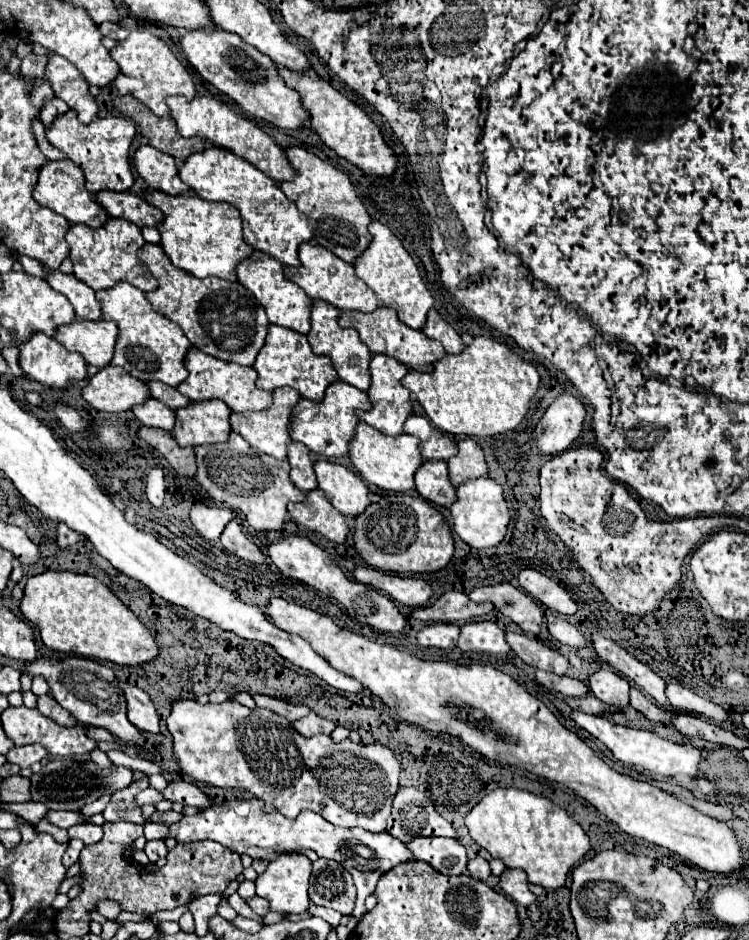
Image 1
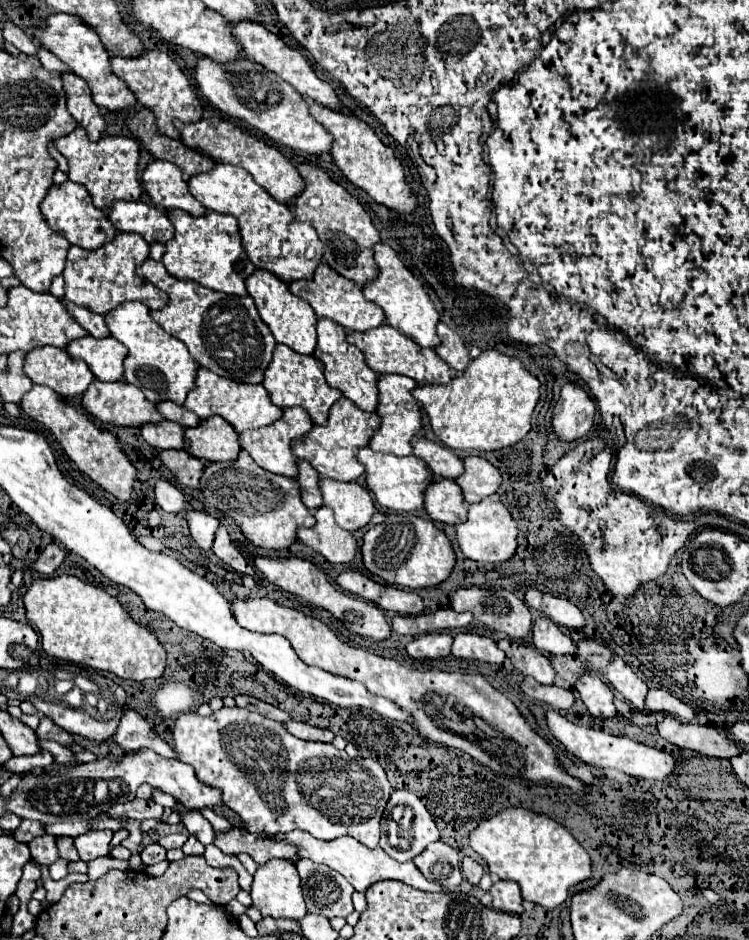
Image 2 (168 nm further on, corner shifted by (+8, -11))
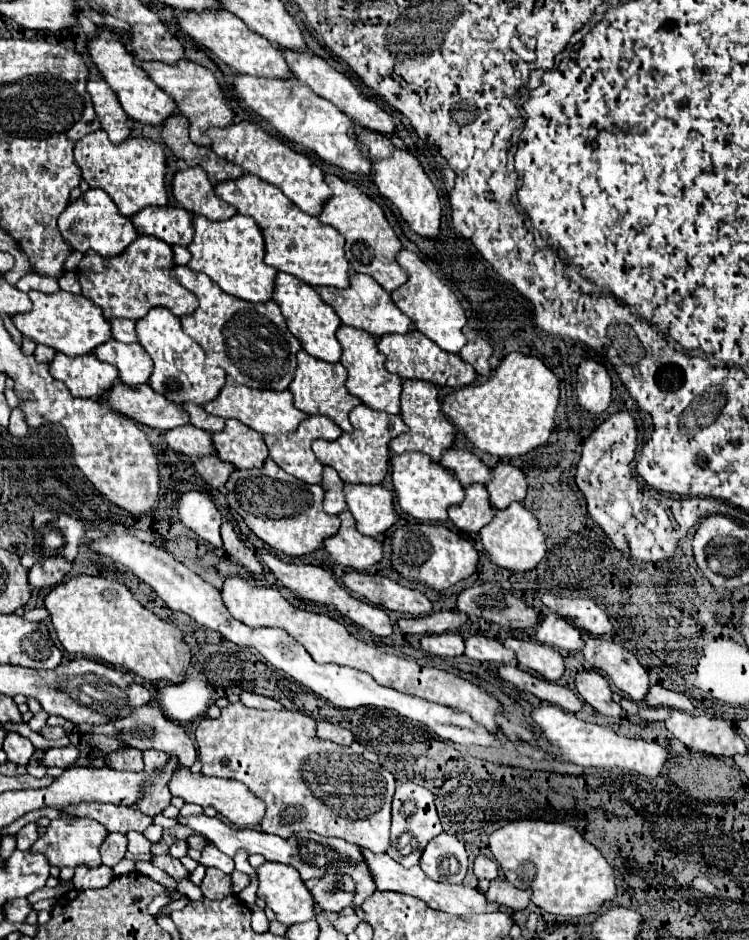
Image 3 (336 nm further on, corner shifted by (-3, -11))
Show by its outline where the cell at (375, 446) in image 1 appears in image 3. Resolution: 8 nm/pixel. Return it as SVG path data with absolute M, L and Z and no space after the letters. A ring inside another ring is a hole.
M390 452L390 468L392 468L390 476L392 476L394 494L398 498L400 508L406 514L410 514L422 522L446 520L448 518L448 514L446 514L448 506L460 504L464 498L464 488L454 478L454 474L450 470L446 470L444 466L432 462L426 454L418 454L418 452L394 454L394 452Z

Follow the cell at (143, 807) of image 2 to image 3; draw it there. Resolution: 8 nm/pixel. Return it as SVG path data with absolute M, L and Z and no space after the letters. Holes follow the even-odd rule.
M82 802L80 806L68 806L64 812L74 814L74 816L84 816L100 822L108 832L144 832L150 824L152 818L142 814L138 808L132 806L112 806L112 804L100 804L100 802Z

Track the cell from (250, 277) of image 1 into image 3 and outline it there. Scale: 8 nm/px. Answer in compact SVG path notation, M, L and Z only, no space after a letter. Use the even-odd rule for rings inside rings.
M278 272L276 274L276 288L272 292L272 300L280 306L284 318L286 318L288 330L298 338L298 342L302 344L302 348L310 356L324 360L324 362L338 362L340 360L342 348L336 342L336 330L342 322L340 322L338 314L328 304L322 302L322 298L318 296L318 292L312 286L300 282L292 274Z

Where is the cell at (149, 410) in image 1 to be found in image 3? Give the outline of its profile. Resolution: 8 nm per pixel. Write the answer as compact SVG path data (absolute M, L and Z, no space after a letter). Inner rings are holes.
M184 424L180 428L172 428L164 432L164 440L172 450L192 458L214 454L212 436L206 430L200 430L192 424Z

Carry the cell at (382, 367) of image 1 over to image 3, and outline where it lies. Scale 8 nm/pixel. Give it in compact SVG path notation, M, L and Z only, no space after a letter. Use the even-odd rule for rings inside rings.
M402 380L402 396L400 396L400 416L408 426L406 434L396 436L390 442L390 448L396 454L404 452L422 452L432 460L440 460L440 454L452 446L454 442L454 426L442 412L442 404L438 400L438 388L424 380Z

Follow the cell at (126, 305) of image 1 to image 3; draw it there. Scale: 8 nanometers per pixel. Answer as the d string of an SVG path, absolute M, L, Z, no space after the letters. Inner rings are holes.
M156 306L150 310L144 318L136 320L136 334L138 334L138 344L146 348L154 362L154 370L150 374L148 384L164 394L168 400L176 404L192 402L192 404L206 404L214 400L224 386L226 372L216 366L206 364L206 354L204 350L182 330L180 318L174 316L168 308Z

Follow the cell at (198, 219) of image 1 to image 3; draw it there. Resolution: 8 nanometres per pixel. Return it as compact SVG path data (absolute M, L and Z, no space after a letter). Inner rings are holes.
M194 216L194 238L186 246L192 254L188 268L212 278L230 296L248 302L272 300L276 268L264 264L264 238L258 224L250 216L232 216L224 222L214 222L204 216Z

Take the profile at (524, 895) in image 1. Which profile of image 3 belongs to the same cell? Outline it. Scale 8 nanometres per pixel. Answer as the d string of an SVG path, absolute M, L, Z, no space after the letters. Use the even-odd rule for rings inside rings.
M492 880L486 892L488 902L500 904L502 910L526 910L530 904L530 896L532 896L530 890L514 888L504 880Z

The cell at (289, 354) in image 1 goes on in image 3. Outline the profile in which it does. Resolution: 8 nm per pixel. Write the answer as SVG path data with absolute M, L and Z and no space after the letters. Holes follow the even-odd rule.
M300 350L300 354L296 354L298 366L296 366L296 374L292 380L292 386L288 386L288 390L294 396L294 406L306 414L324 414L328 416L332 422L336 422L342 432L350 432L352 424L348 422L348 412L360 404L360 398L348 394L344 382L346 382L346 368L342 364L330 364L324 360L316 360L312 356L308 356L304 350Z

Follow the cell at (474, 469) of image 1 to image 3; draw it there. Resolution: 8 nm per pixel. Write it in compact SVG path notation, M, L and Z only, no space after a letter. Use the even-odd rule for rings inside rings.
M498 462L490 472L492 472L492 480L484 486L490 494L490 504L494 508L502 510L514 500L524 500L528 486L524 474L516 466Z

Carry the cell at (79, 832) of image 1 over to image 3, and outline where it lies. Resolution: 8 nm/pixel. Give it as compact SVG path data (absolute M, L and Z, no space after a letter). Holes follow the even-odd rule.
M110 832L108 838L104 838L104 842L100 844L100 856L102 856L102 864L106 866L114 866L118 864L124 854L126 854L126 836L118 834L118 832Z

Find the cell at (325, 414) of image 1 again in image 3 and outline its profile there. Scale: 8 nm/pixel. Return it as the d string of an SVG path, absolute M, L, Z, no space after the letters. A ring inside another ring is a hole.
M358 404L350 412L350 424L354 432L342 434L338 440L316 440L312 450L322 464L332 466L338 476L348 484L380 484L388 474L388 442L402 432L408 432L408 426L402 422L400 416L392 416L388 412L372 410L364 404Z

